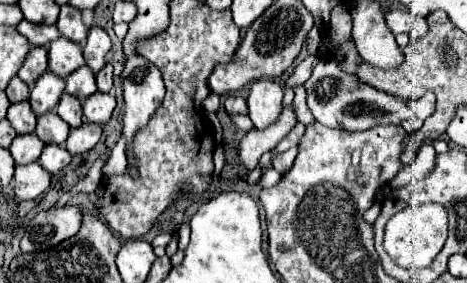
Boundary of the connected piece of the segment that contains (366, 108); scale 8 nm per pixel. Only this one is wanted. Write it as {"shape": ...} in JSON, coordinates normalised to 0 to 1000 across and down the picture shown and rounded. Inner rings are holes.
{"shape":[[[685,212],[668,269],[651,290],[655,332],[660,332],[660,382],[672,403],[672,417],[702,445],[702,452],[737,452],[737,459],[788,459],[805,438],[857,438],[874,417],[887,417],[887,396],[878,375],[861,353],[852,353],[839,332],[822,332],[797,304],[784,304],[758,269],[732,261],[728,233],[715,212]]]}

